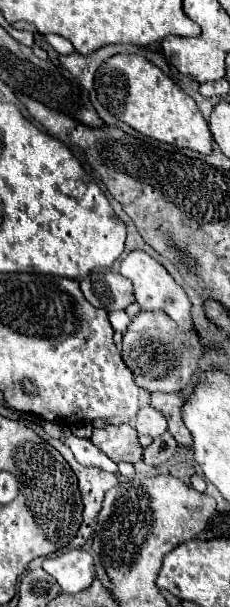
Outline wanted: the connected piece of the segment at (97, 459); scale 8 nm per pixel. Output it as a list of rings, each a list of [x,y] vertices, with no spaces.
[[[62,433],[62,439],[64,443],[68,443],[68,447],[72,449],[76,461],[84,463],[84,465],[92,465],[92,467],[100,467],[104,471],[110,471],[110,473],[116,473],[116,463],[110,461],[102,451],[98,451],[88,439],[78,439],[74,435],[64,435]]]

